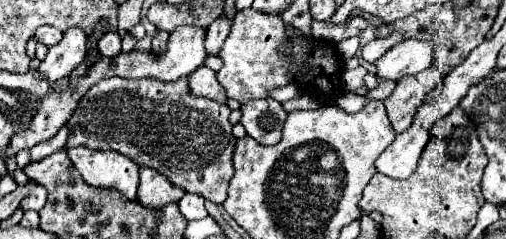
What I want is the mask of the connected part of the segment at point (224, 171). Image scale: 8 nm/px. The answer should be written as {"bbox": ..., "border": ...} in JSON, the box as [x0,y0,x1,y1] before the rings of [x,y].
{"bbox":[66,78,234,204],"border":[[[110,78],[110,80],[104,80],[104,82],[98,82],[94,84],[78,102],[74,114],[70,116],[70,136],[68,136],[68,144],[66,148],[70,146],[88,146],[88,148],[94,148],[94,150],[116,150],[124,156],[128,156],[132,162],[136,162],[138,166],[146,164],[146,166],[152,166],[154,170],[158,170],[160,174],[164,174],[172,184],[188,190],[188,192],[194,192],[194,194],[200,194],[204,196],[206,200],[210,202],[216,202],[216,204],[222,204],[224,198],[226,198],[226,190],[228,190],[228,180],[232,178],[232,150],[234,150],[234,134],[232,134],[232,124],[228,122],[228,116],[230,116],[230,108],[226,104],[218,104],[214,100],[208,100],[208,98],[196,98],[188,92],[188,82],[186,78],[180,78],[176,82],[158,82],[158,80],[152,80],[152,78],[142,78],[142,80],[126,80],[126,78]]]}

